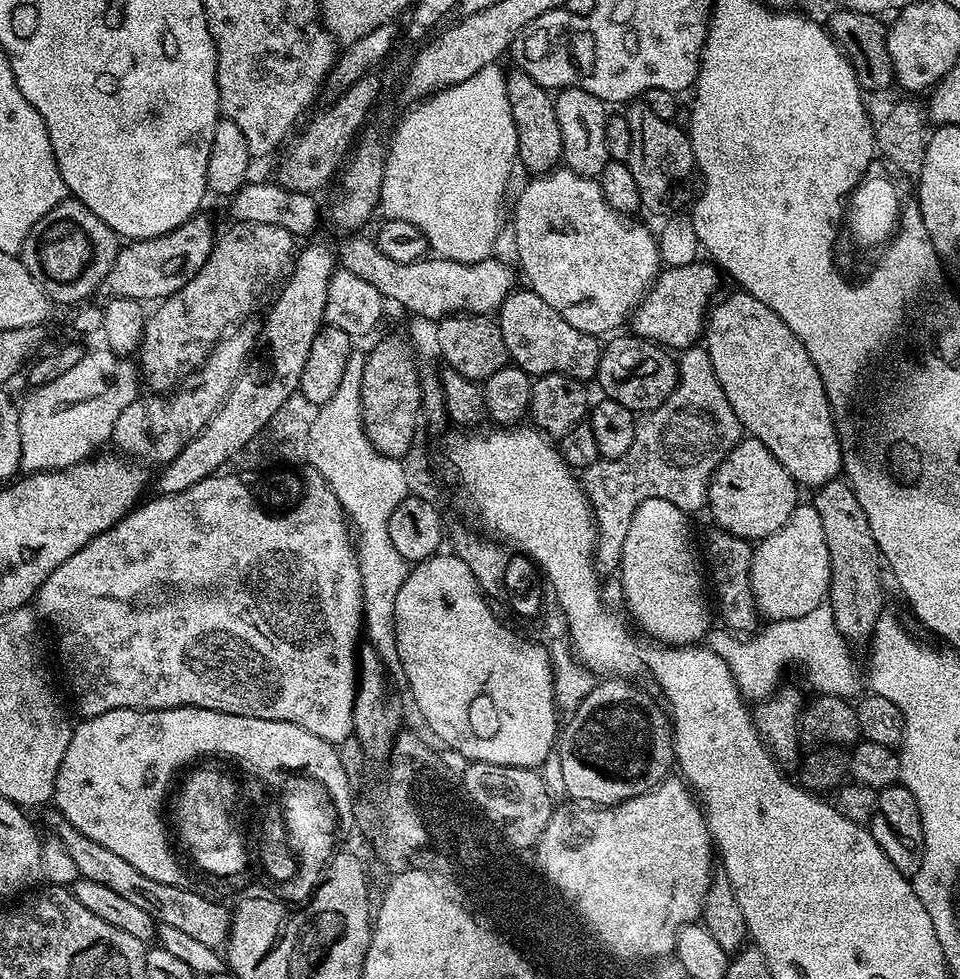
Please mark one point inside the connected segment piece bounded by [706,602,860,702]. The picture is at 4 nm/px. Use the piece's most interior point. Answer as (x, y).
(813, 641)

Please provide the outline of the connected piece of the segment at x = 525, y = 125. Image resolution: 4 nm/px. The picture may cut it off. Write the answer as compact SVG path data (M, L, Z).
M517 68L511 71L505 80L511 117L514 118L515 133L518 134L517 159L530 174L551 171L563 157L562 134L558 127L555 101L547 89L534 82L525 72Z

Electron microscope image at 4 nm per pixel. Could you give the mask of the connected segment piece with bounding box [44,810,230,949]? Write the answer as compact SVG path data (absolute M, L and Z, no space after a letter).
M51 810L44 816L48 823L48 832L61 840L62 847L74 860L79 875L90 882L99 882L109 890L114 890L121 898L127 898L134 906L146 910L154 917L157 925L165 924L191 934L197 942L204 943L214 949L219 949L228 939L230 927L229 909L223 908L223 903L207 900L202 894L194 894L188 888L166 882L154 882L152 876L142 874L142 870L134 870L130 862L125 862L114 850L106 850L106 846L98 846L90 838L79 832L76 827L58 810Z

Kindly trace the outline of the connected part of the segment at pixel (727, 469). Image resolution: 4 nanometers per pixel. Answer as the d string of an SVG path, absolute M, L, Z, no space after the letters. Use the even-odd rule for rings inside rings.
M741 439L716 467L716 473L708 484L707 507L712 508L717 529L741 536L749 542L759 542L782 528L794 514L798 497L798 485L792 475L766 450L761 440Z

